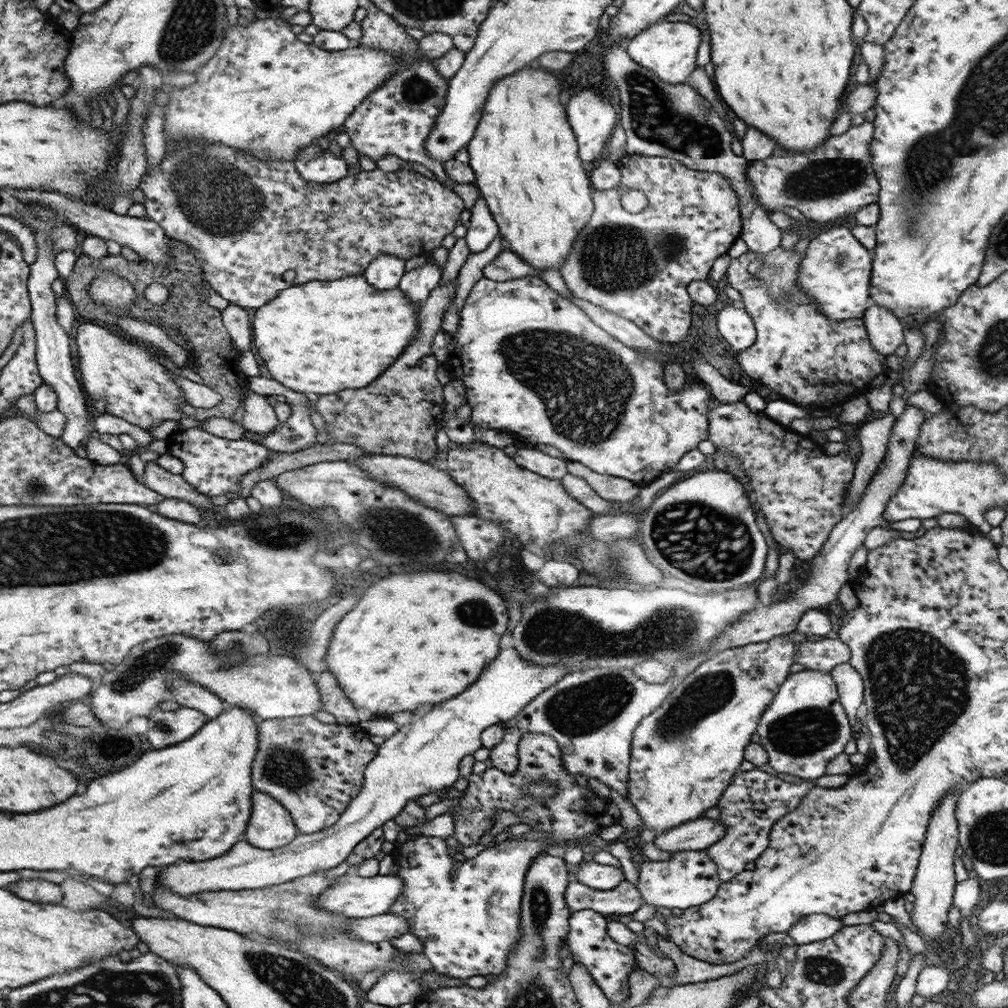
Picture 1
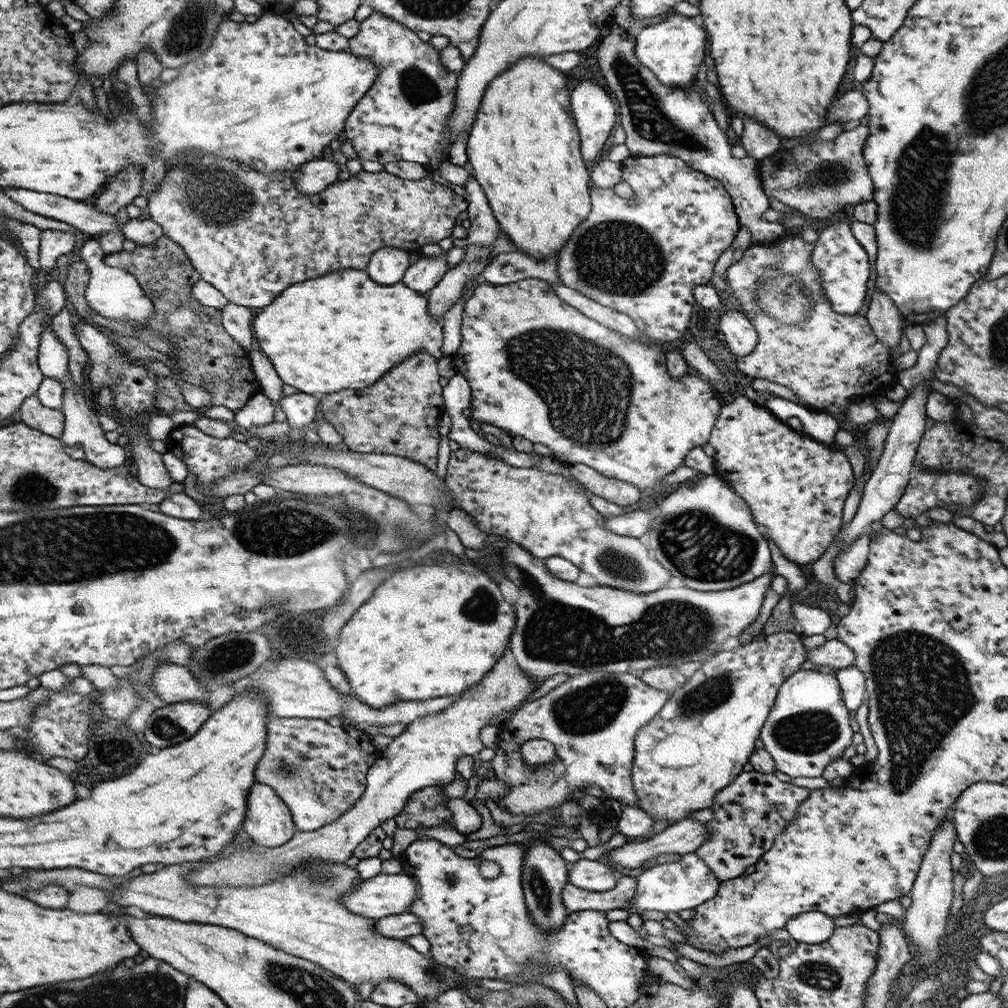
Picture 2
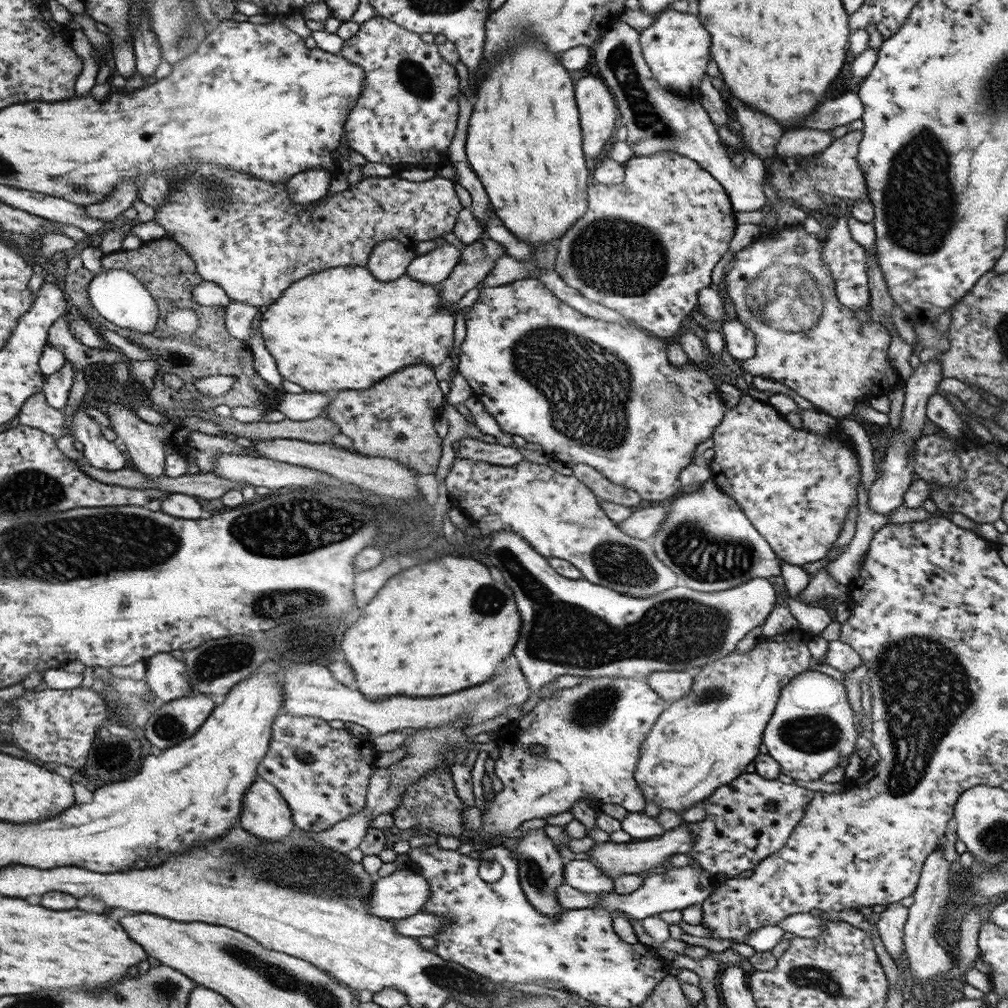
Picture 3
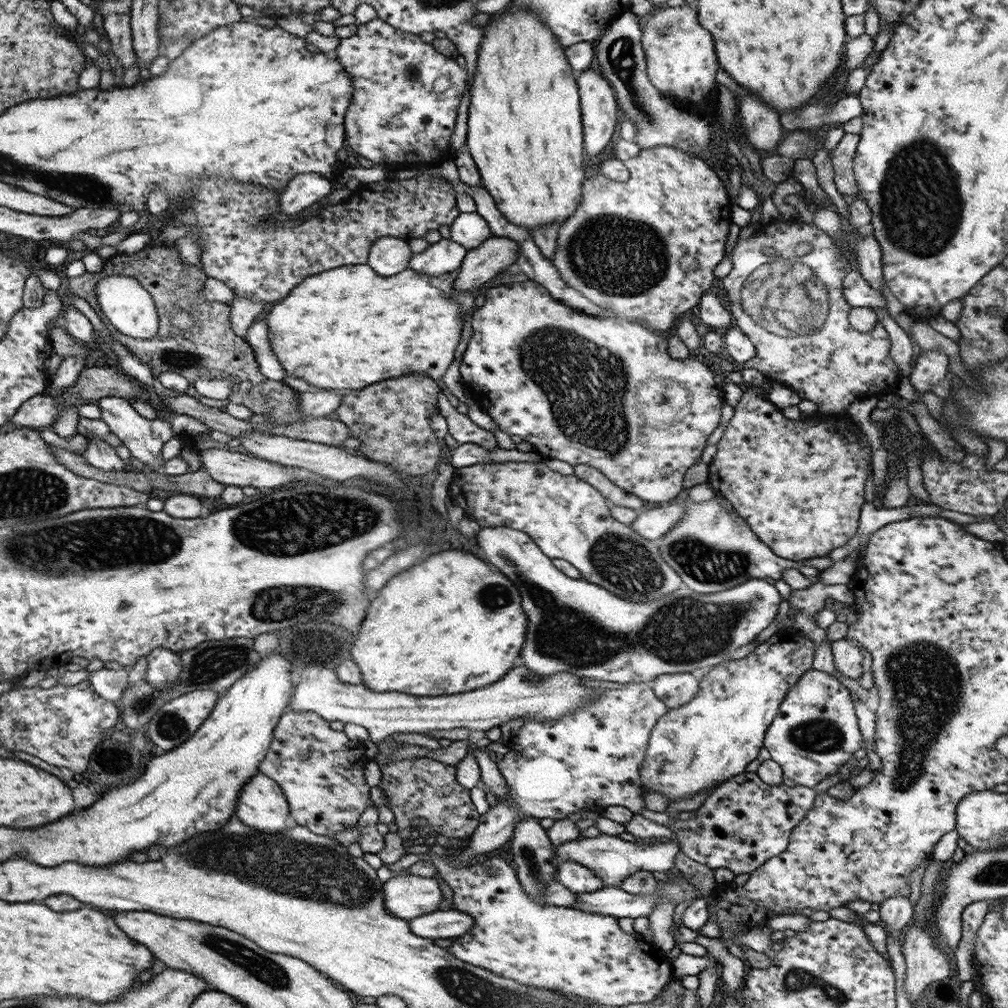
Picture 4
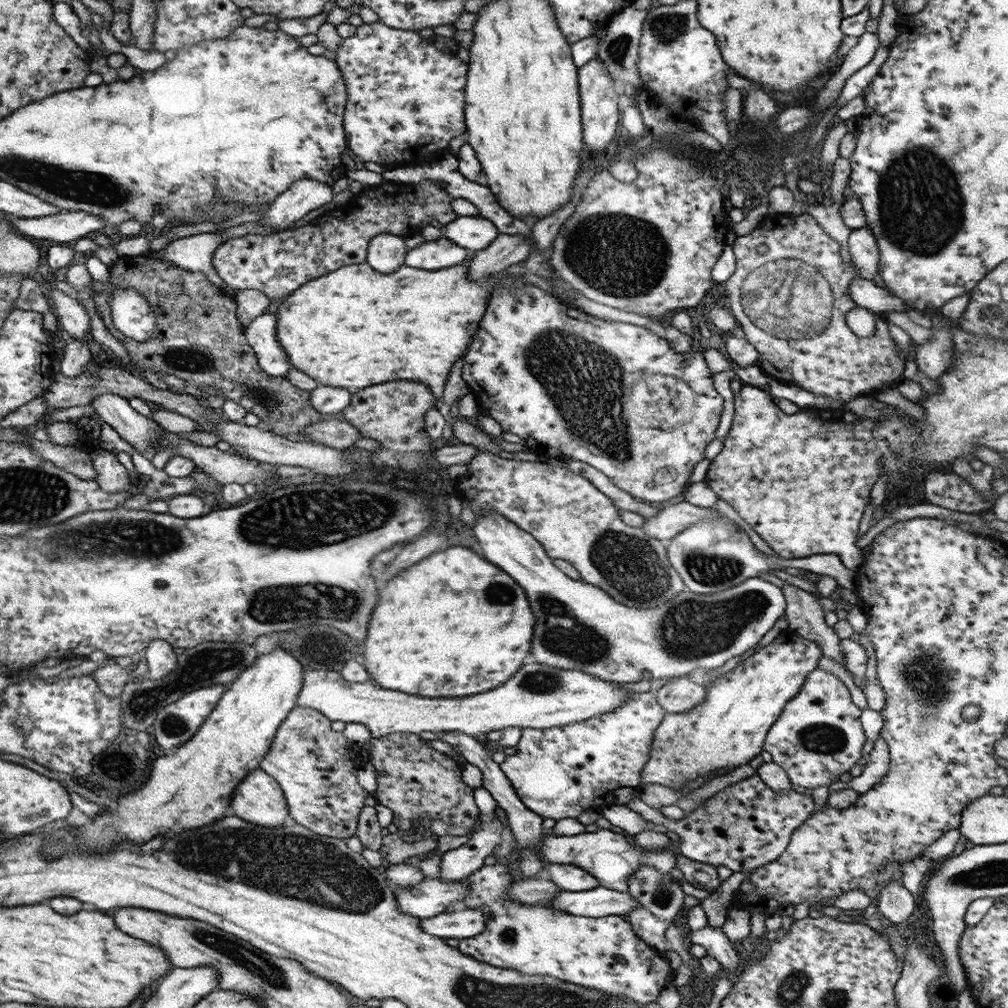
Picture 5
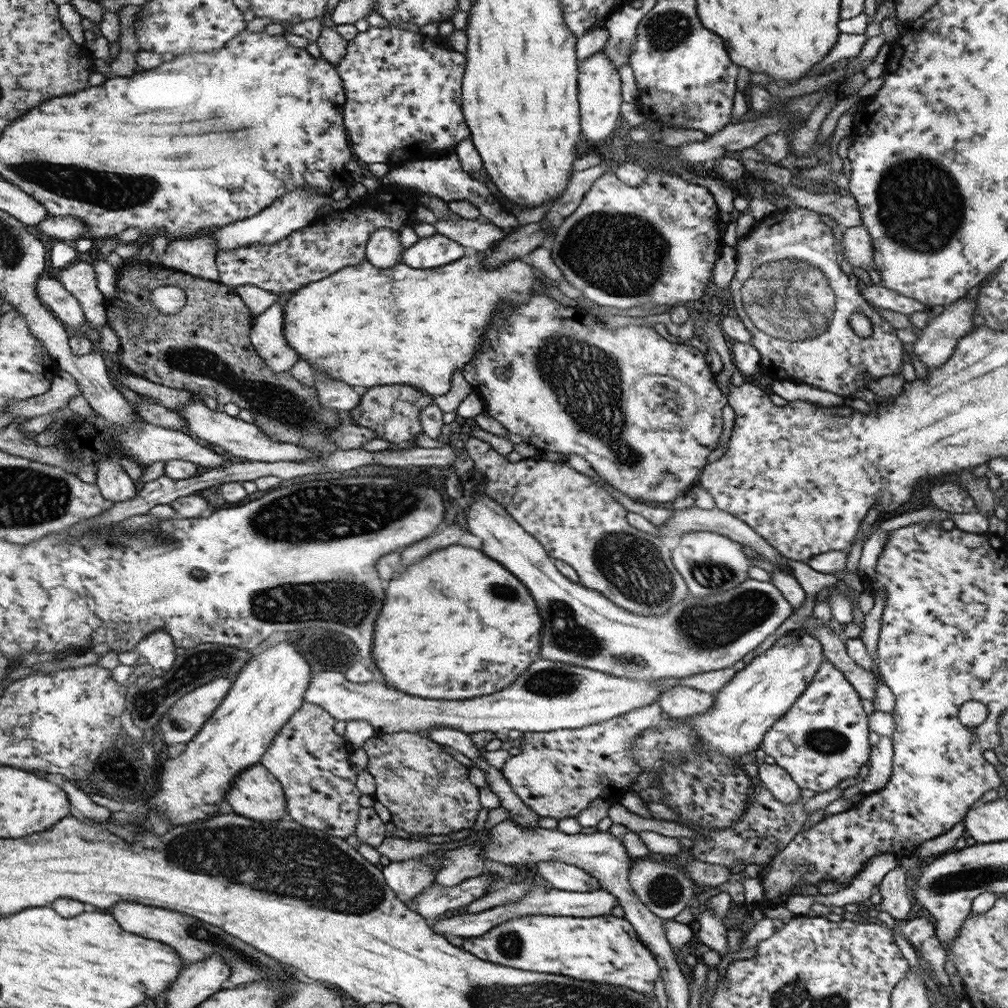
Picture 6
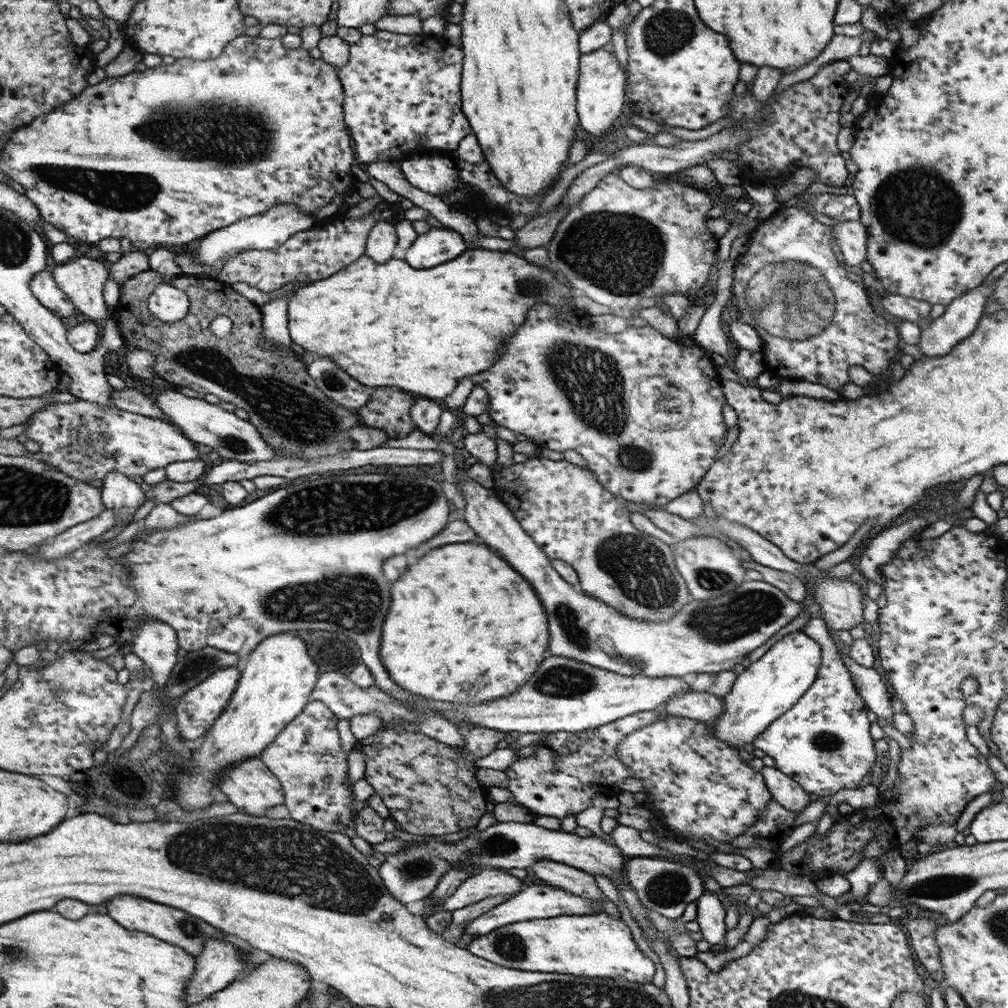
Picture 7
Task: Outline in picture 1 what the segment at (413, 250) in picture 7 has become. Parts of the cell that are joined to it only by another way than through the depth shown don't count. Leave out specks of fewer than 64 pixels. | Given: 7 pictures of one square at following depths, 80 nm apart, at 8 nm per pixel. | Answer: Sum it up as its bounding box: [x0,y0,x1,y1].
[400,261,443,308]

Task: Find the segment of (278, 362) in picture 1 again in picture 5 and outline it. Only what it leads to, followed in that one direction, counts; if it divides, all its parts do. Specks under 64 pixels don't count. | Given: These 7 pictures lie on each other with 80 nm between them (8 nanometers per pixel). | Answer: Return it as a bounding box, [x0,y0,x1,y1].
[277,259,522,399]

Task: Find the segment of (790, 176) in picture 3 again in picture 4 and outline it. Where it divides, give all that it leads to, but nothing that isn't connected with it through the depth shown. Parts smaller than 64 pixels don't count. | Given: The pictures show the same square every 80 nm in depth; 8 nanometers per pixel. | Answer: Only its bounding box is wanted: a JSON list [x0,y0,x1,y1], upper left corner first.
[830,133,861,200]

